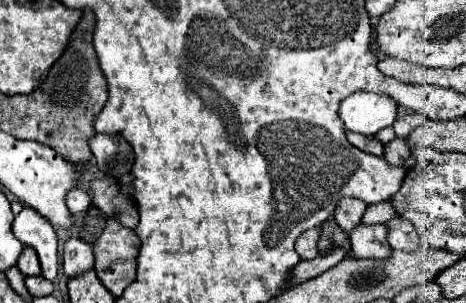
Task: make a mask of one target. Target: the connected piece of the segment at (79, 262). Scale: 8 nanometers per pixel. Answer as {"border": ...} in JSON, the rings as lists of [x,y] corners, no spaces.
{"border":[[[76,237],[68,239],[64,243],[62,263],[64,263],[66,277],[76,277],[80,273],[86,273],[88,269],[94,267],[92,247],[86,241],[82,241],[82,239],[76,239]]]}

